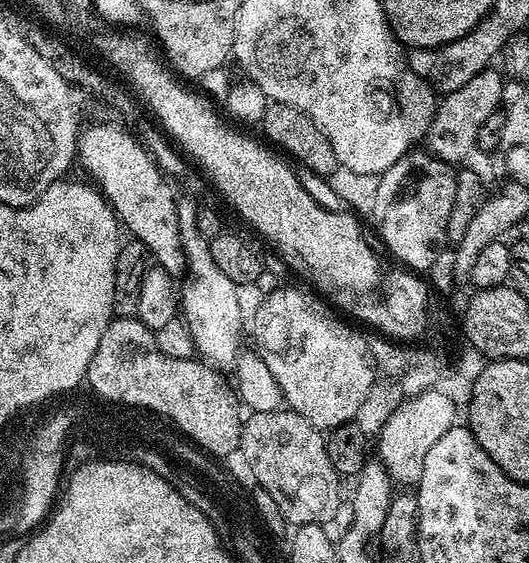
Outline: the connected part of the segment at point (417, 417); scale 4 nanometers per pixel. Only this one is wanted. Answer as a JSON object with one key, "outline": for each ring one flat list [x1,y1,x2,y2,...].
{"outline":[[437,387,402,400,380,424,378,460,394,482,416,486,424,469,426,454,452,427,456,426,459,407]]}

